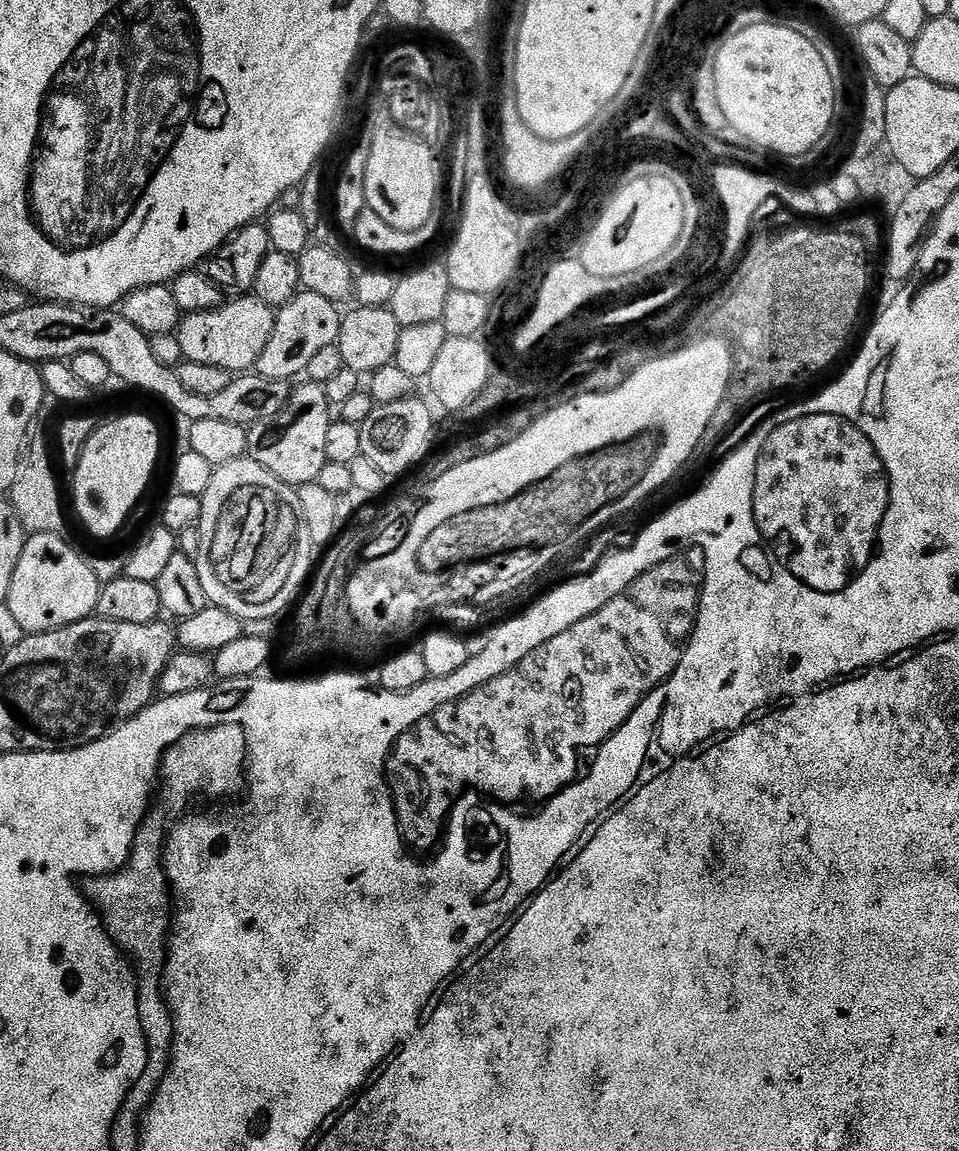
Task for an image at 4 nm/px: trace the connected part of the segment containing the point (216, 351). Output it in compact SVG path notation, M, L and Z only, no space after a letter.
M240 294L209 312L187 313L174 334L178 338L178 346L182 346L184 360L199 362L202 366L218 366L230 374L248 374L255 369L258 358L262 358L262 350L266 350L266 342L270 342L275 321L276 312L266 306L266 302L262 302L254 294Z

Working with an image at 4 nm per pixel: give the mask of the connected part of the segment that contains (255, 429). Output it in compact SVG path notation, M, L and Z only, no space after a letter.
M304 382L301 388L293 387L286 406L282 406L278 414L270 414L270 418L248 428L247 459L258 462L258 466L270 470L278 482L286 482L294 489L303 484L315 484L322 466L328 464L326 434L333 419L334 412L322 384Z

